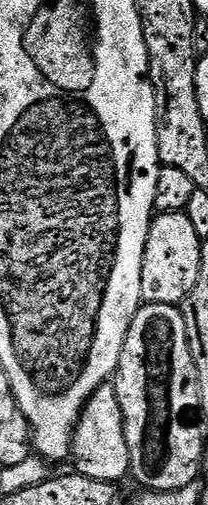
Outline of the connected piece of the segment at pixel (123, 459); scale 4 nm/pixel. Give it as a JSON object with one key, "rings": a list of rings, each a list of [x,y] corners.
{"rings":[[[109,383],[98,387],[94,395],[86,403],[82,411],[80,421],[76,424],[76,434],[72,437],[71,460],[76,460],[75,472],[86,475],[90,479],[102,479],[103,481],[123,482],[123,477],[129,476],[132,464],[130,463],[130,447],[126,447],[126,431],[124,430],[124,420],[122,419],[122,407],[116,398],[116,386]]]}

